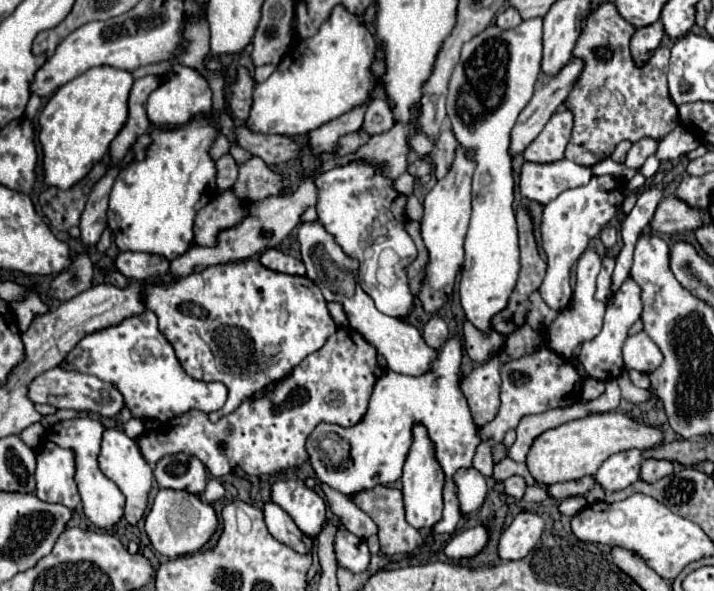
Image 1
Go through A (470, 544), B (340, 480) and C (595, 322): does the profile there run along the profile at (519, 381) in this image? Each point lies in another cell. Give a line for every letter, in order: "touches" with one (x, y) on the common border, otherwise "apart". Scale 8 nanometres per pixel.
A: apart
B: touches (478, 434)
C: touches (556, 352)

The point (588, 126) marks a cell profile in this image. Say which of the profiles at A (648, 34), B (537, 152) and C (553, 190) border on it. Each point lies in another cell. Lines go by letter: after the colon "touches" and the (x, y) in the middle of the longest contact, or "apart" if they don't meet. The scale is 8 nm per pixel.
A: touches (631, 55)
B: touches (571, 129)
C: touches (576, 163)

